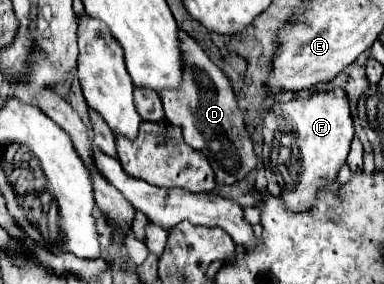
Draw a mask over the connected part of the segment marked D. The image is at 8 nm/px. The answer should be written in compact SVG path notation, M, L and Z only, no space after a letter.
M179 31L179 49L185 75L179 89L161 91L165 117L169 123L181 127L187 145L203 151L209 157L217 183L233 185L257 167L257 155L253 153L253 143L245 129L243 113L237 107L237 99L233 95L229 79L205 55L201 45L185 31Z

